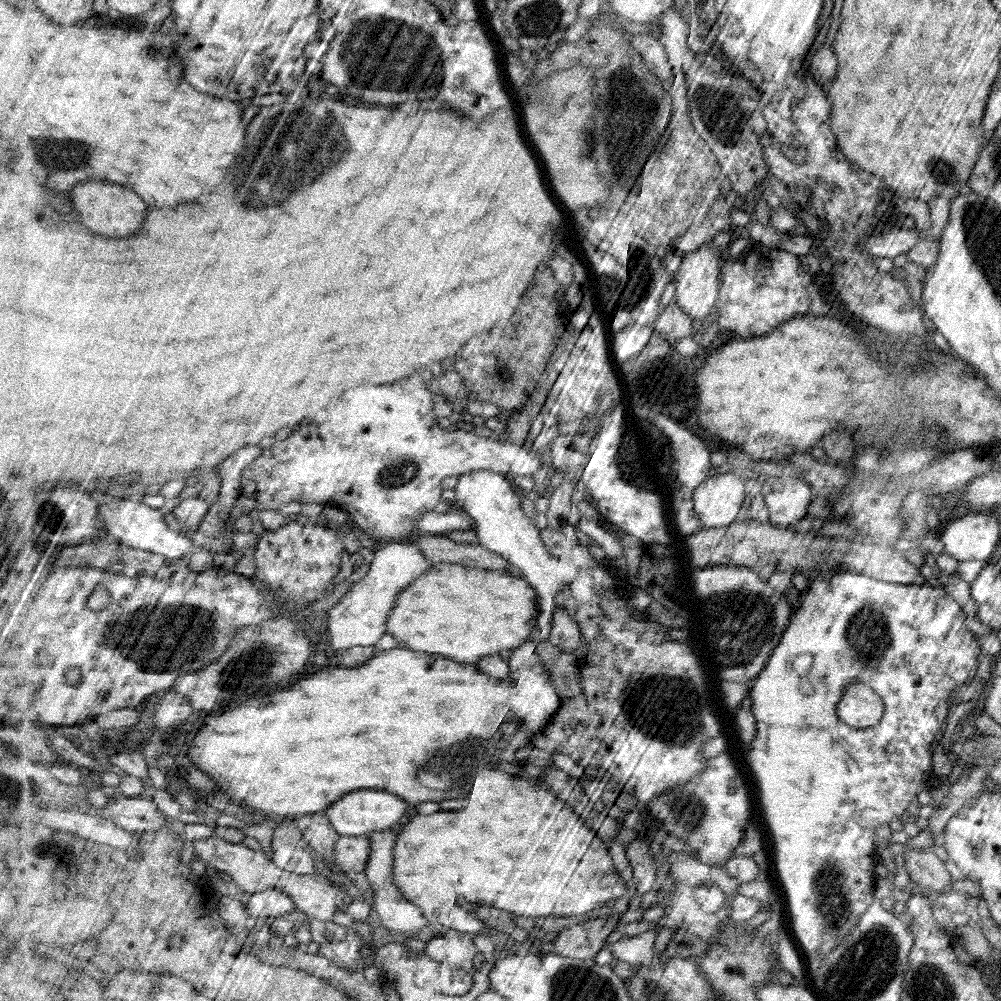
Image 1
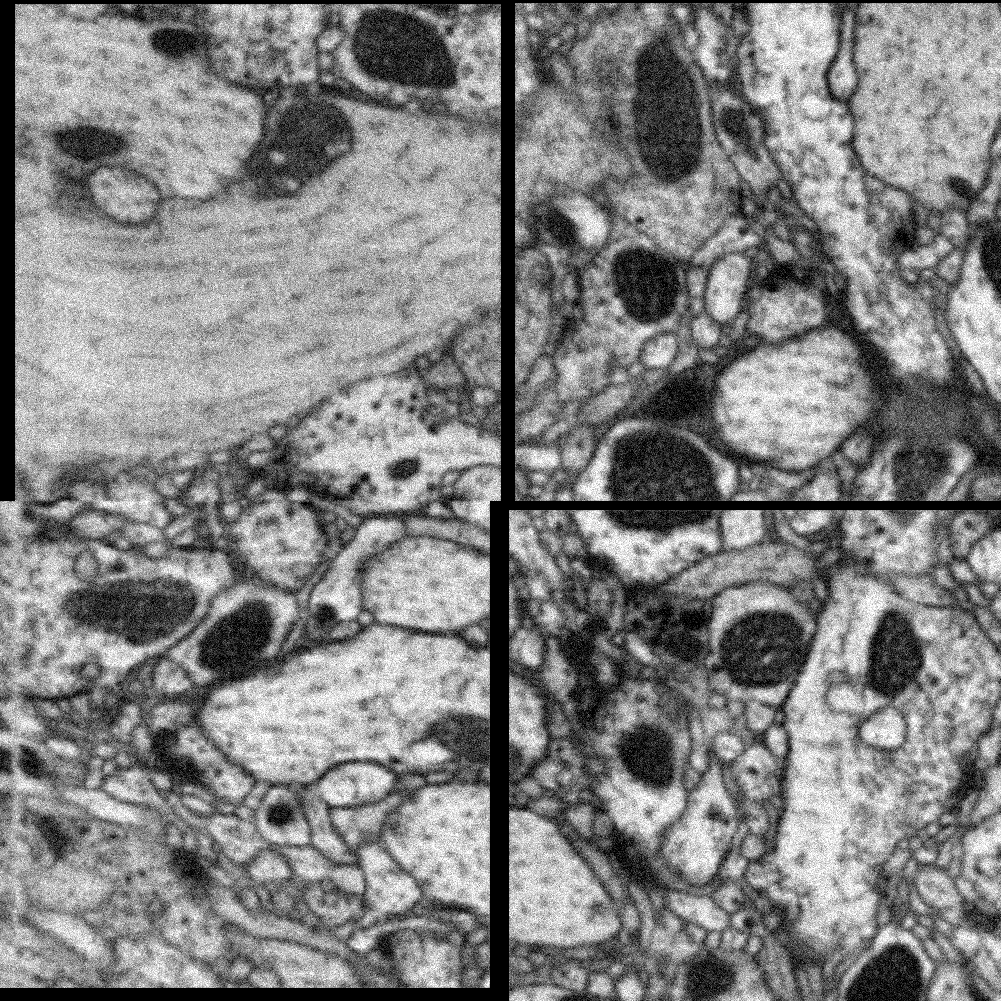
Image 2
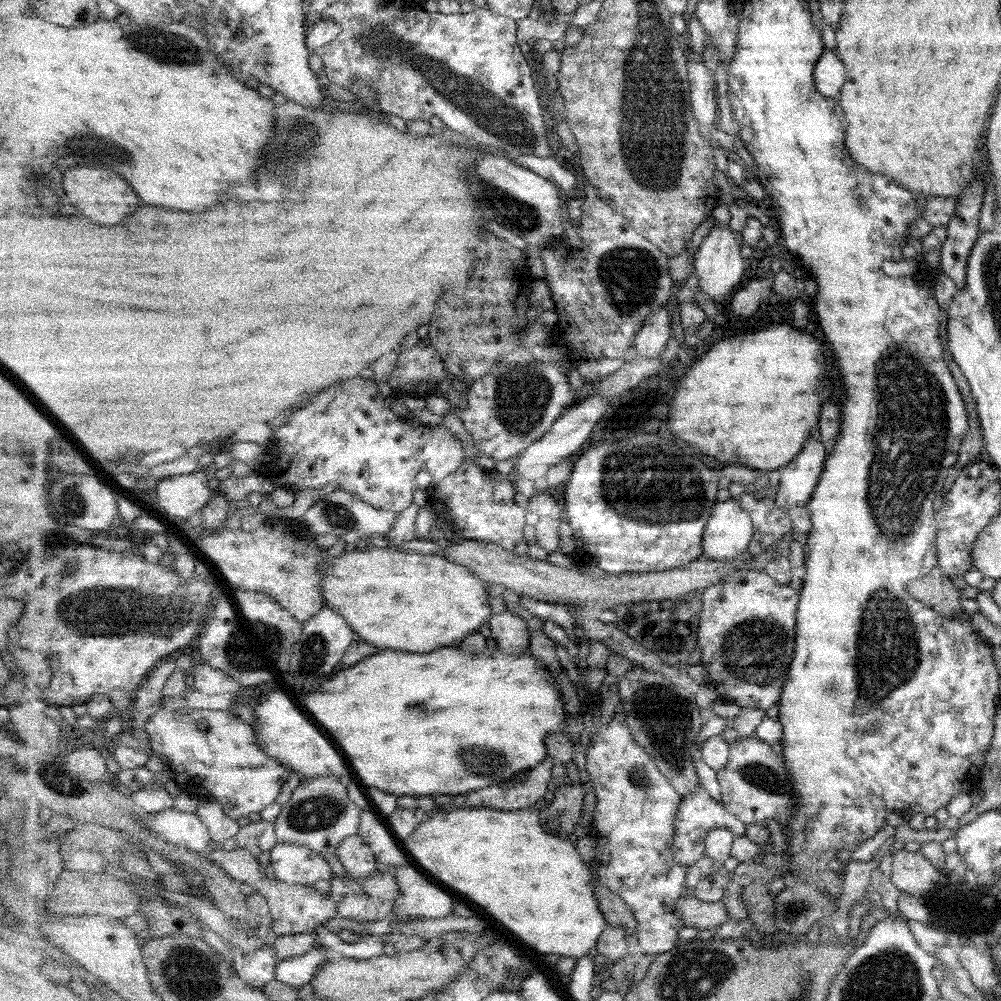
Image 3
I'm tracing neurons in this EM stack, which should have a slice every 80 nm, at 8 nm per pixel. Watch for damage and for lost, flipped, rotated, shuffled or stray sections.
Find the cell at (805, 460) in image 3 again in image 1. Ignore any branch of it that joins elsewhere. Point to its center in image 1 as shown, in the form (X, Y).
(788, 499)

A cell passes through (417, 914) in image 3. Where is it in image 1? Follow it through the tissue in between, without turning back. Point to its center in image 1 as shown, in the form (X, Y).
(398, 916)

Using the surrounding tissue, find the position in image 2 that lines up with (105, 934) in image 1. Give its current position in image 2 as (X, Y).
(95, 905)

